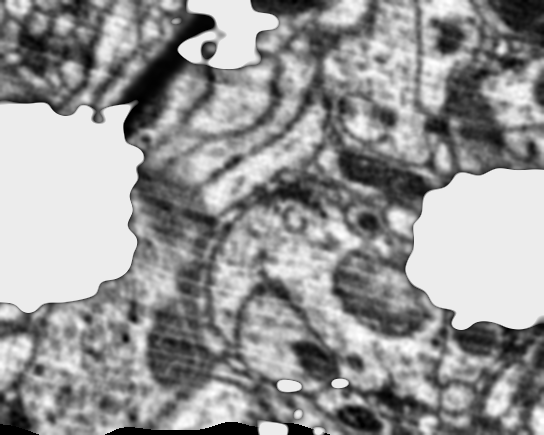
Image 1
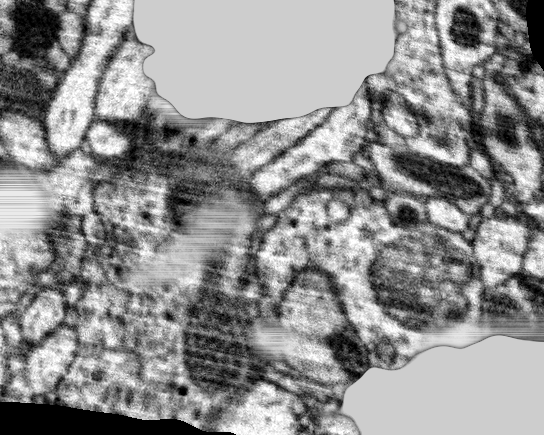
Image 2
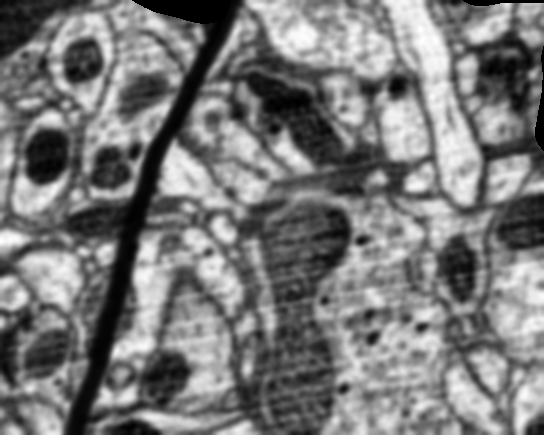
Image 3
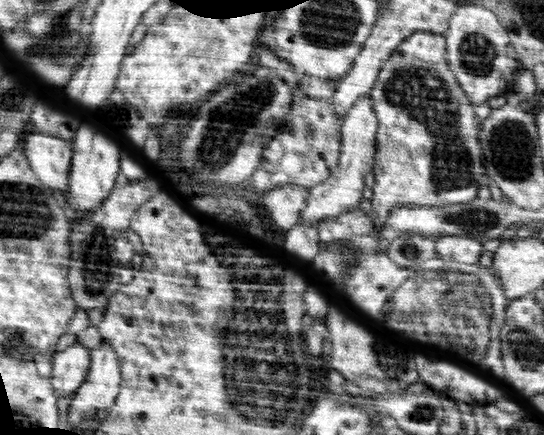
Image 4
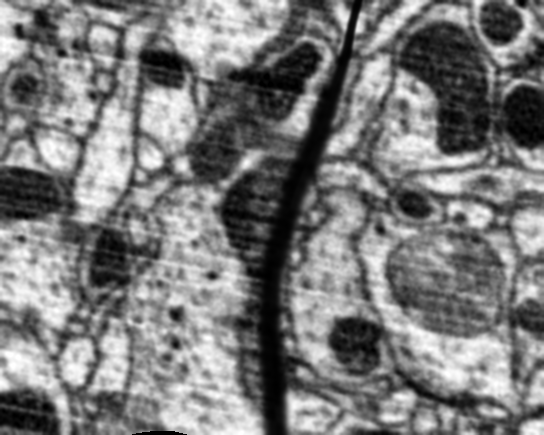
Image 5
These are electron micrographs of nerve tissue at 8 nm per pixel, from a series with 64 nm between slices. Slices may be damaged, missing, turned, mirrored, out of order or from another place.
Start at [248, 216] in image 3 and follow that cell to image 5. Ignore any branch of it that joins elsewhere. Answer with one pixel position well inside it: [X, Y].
[377, 73]

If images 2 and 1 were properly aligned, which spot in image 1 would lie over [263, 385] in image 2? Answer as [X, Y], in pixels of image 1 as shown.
[223, 384]

